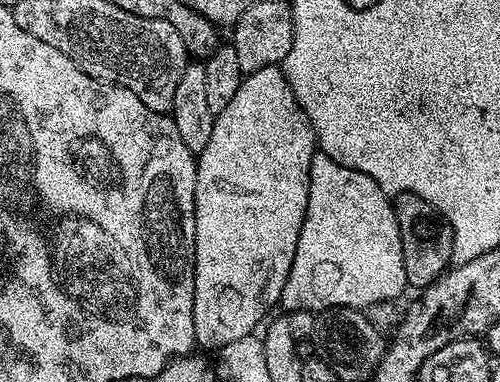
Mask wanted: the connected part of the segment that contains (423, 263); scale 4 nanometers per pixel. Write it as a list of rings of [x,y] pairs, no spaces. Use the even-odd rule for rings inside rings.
[[[403,193],[392,196],[393,212],[399,221],[399,237],[403,241],[403,273],[406,284],[410,288],[424,289],[432,283],[450,266],[453,257],[453,230],[446,219],[434,209],[423,197],[415,197],[415,193]]]

